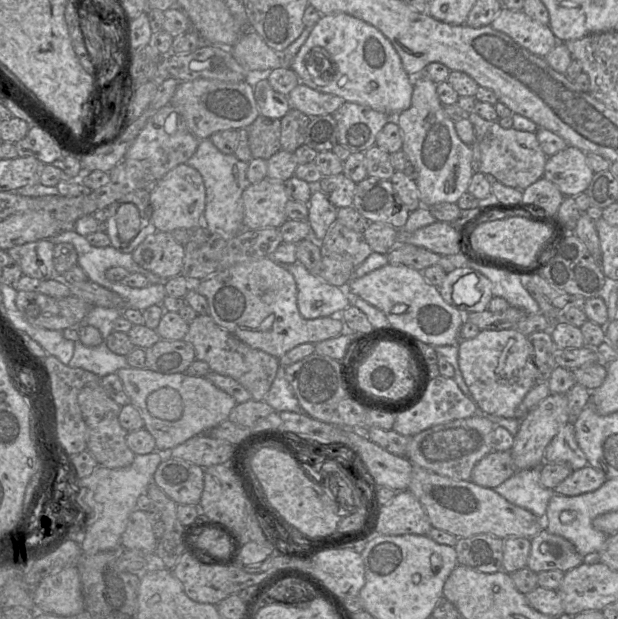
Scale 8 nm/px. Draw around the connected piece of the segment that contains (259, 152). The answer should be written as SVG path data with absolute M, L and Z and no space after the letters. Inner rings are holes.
M259 115L247 128L248 144L253 159L268 160L281 150L281 120Z

